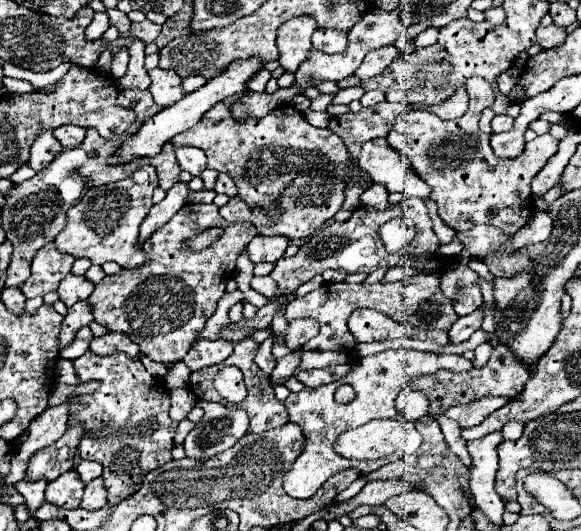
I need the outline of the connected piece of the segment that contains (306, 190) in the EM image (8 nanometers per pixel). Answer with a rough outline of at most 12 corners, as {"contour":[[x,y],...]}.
{"contour":[[298,176],[280,200],[280,220],[238,196],[226,222],[250,222],[262,236],[300,240],[344,202],[342,180]]}

